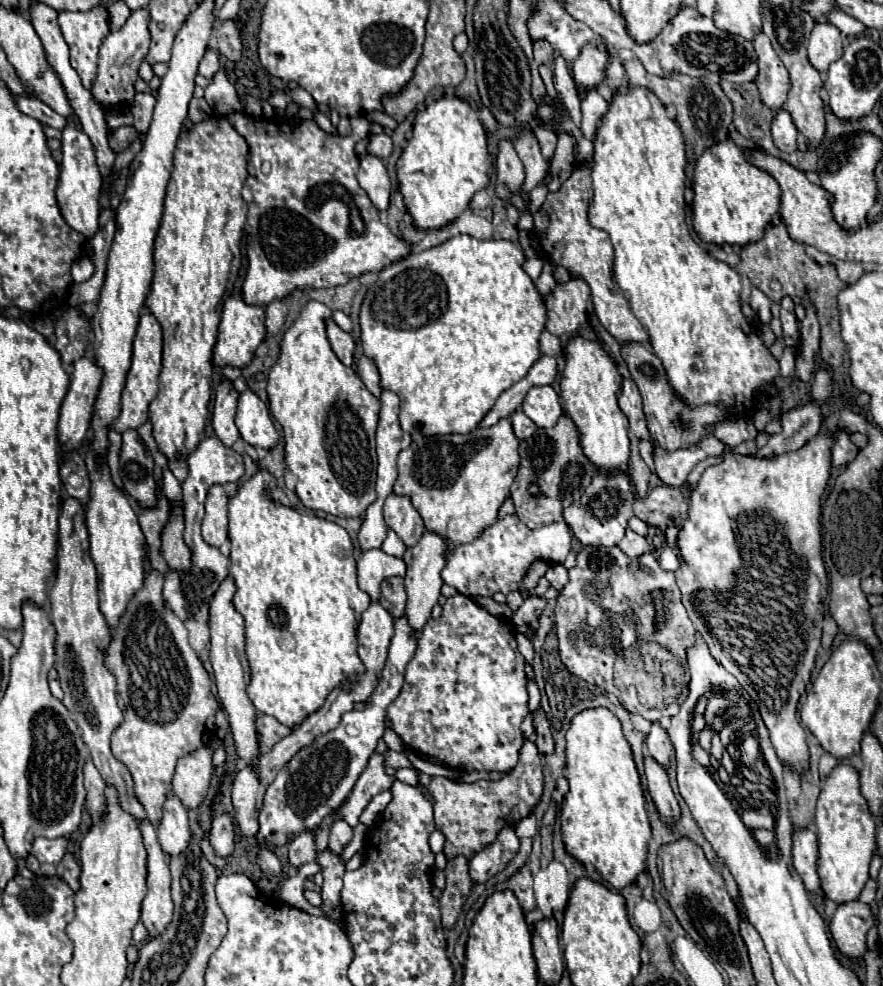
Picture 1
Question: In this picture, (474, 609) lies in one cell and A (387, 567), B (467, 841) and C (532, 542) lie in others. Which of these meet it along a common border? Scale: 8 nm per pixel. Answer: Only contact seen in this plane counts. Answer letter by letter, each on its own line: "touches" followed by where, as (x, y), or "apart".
A: apart
B: touches (518, 756)
C: touches (464, 594)

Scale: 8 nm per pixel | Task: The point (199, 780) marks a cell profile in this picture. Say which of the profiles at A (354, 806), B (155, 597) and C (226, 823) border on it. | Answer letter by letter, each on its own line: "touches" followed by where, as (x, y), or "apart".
A: apart
B: touches (181, 757)
C: apart

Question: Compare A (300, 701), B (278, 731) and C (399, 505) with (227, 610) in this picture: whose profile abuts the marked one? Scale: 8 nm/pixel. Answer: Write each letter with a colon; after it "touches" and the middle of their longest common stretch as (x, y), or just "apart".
A: touches (244, 642)
B: touches (256, 734)
C: apart

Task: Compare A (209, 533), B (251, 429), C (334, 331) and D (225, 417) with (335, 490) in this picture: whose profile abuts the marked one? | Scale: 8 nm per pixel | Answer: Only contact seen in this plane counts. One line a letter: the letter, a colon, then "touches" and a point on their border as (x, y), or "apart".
A: apart
B: touches (269, 410)
C: touches (330, 344)
D: apart

